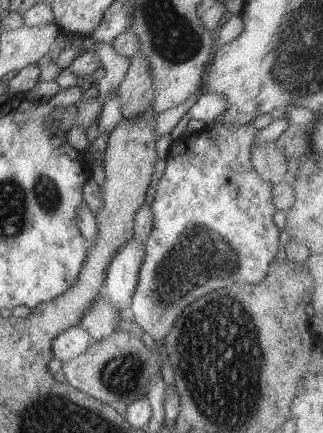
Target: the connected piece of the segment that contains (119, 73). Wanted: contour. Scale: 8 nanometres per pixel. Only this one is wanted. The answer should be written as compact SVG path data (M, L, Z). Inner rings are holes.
M98 42L94 46L93 52L106 71L104 78L98 82L100 88L98 88L99 94L96 97L102 101L103 108L104 99L108 99L120 87L130 67L131 60L117 54L110 43Z

